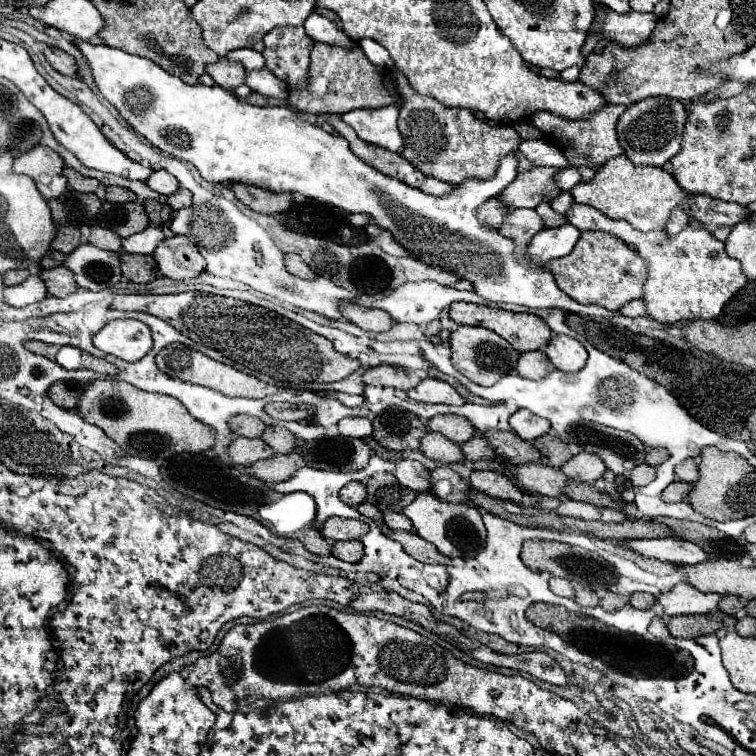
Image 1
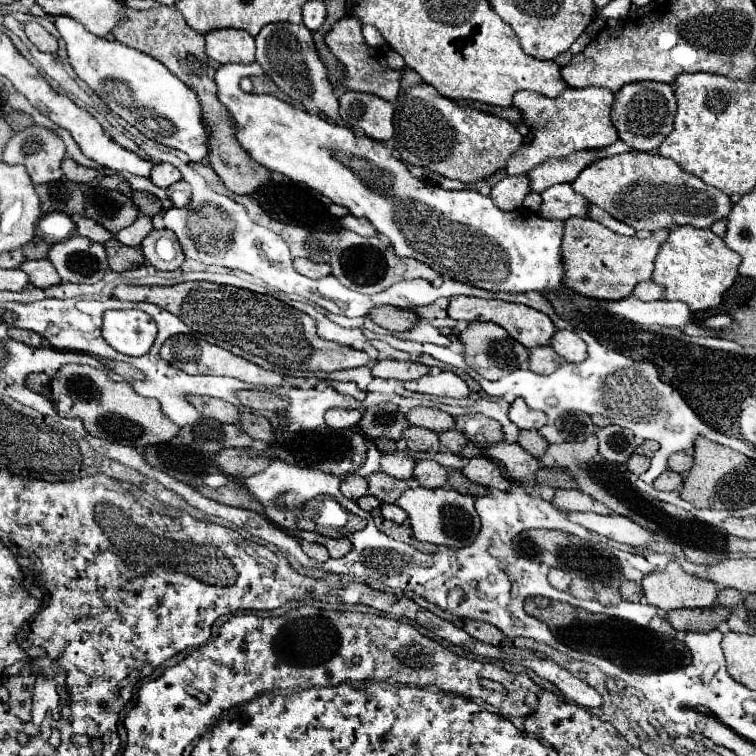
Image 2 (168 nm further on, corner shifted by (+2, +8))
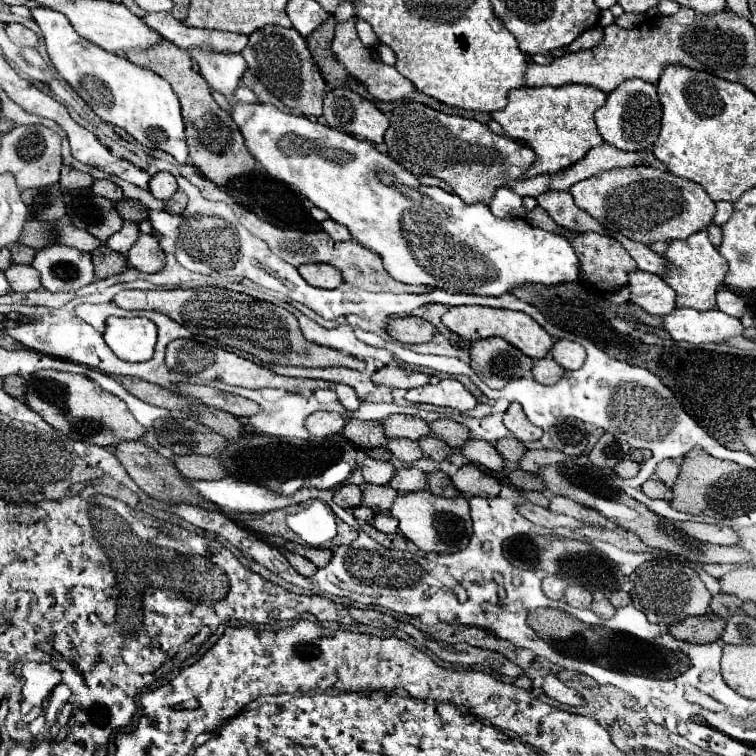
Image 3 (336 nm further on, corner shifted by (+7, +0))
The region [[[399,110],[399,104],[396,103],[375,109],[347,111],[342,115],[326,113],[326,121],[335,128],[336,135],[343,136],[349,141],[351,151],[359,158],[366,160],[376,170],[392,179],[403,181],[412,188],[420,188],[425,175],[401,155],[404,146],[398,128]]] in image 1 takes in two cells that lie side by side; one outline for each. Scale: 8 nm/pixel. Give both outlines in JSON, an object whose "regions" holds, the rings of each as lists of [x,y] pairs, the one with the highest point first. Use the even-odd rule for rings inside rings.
{"regions":[[[[396,103],[375,109],[347,111],[341,118],[361,140],[401,154],[404,146],[398,128],[399,110],[399,104]]],[[[326,113],[326,121],[335,128],[336,135],[343,136],[349,141],[351,151],[355,155],[366,160],[376,170],[392,179],[403,181],[412,188],[421,187],[425,175],[405,160],[400,153],[391,152],[385,148],[369,144],[366,140],[361,140],[355,130],[343,122],[341,115]]]]}

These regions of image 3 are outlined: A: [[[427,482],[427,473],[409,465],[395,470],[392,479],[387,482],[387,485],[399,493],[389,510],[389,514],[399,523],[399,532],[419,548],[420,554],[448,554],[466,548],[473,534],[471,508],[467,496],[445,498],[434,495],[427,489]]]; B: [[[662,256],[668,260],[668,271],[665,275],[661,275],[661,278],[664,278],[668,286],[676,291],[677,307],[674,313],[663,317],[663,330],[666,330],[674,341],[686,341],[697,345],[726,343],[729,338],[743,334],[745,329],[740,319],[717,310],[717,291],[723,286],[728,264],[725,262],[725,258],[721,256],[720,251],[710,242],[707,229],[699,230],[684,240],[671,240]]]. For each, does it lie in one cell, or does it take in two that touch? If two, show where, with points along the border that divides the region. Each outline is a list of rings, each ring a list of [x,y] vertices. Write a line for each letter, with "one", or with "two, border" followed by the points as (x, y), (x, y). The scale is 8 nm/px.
A: two, border (426, 489), (412, 491), (399, 493)
B: two, border (677, 308), (694, 307), (701, 310), (716, 308)

